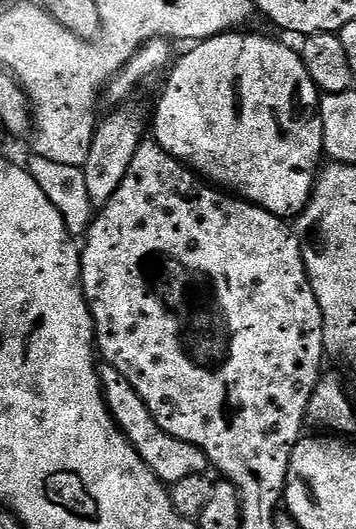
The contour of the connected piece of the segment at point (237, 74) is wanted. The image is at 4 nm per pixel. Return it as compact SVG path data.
M227 33L214 35L210 39L201 40L182 60L175 62L165 76L166 88L158 99L158 108L154 111L153 142L159 143L168 154L176 157L181 163L189 166L190 170L201 175L203 179L237 198L254 203L260 209L271 211L277 219L293 220L301 215L302 210L310 204L310 195L314 192L315 182L320 174L320 164L324 159L322 146L322 112L320 110L320 92L318 86L308 77L308 69L304 65L301 54L266 35L238 35L242 33Z

